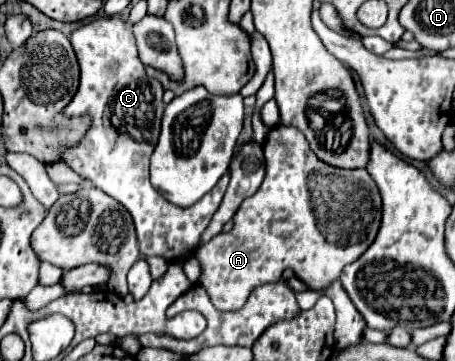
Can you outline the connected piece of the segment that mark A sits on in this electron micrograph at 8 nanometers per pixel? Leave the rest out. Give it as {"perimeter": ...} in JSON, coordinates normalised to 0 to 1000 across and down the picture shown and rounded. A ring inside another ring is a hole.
{"perimeter":[[[600,349],[578,393],[578,421],[587,471],[578,510],[521,582],[508,643],[468,654],[468,665],[451,670],[429,704],[446,748],[433,787],[451,792],[468,848],[490,864],[525,859],[543,837],[556,798],[613,781],[626,742],[640,742],[684,803],[723,792],[745,770],[754,737],[771,731],[807,693],[807,681],[824,665],[837,615],[837,543],[807,471],[758,471],[705,449],[688,416],[679,416],[679,393],[648,349]]]}

